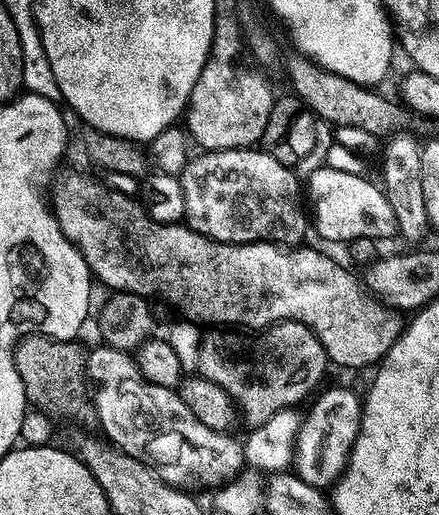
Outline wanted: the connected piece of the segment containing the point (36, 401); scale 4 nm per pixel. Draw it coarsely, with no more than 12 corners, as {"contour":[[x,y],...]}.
{"contour":[[31,334],[16,347],[29,405],[96,420],[79,341]]}

